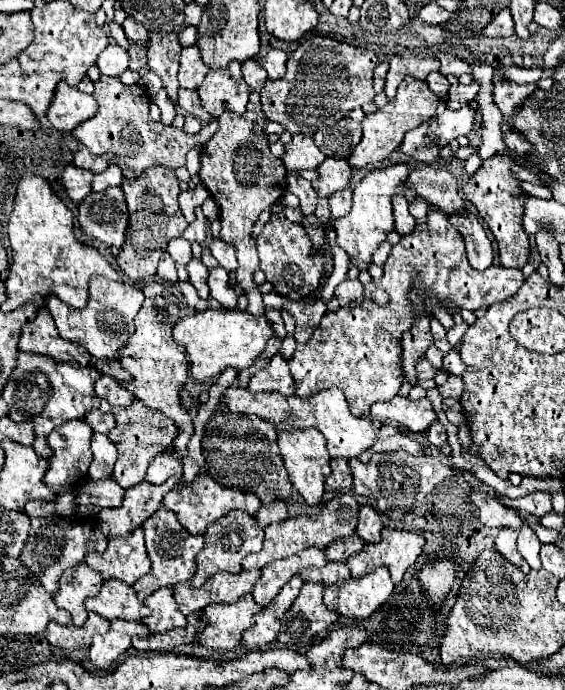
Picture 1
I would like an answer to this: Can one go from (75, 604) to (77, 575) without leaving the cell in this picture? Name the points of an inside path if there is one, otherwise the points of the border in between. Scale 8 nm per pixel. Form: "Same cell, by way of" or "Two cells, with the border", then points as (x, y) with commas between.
Same cell, by way of (86, 587)

